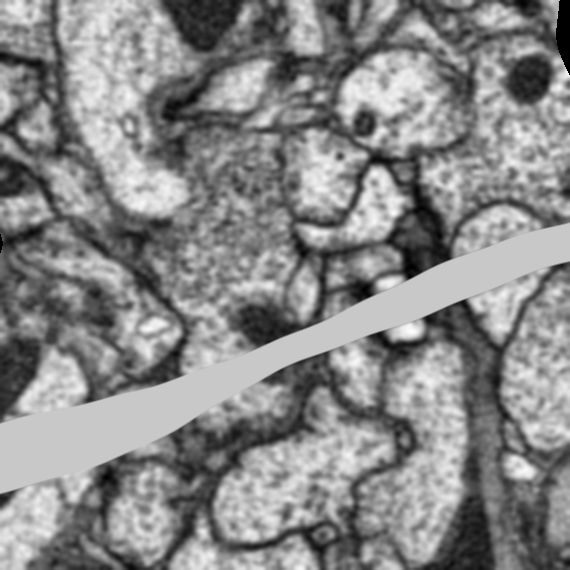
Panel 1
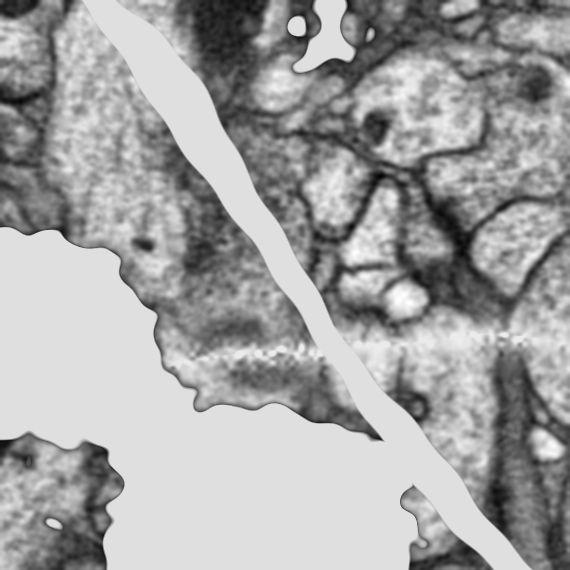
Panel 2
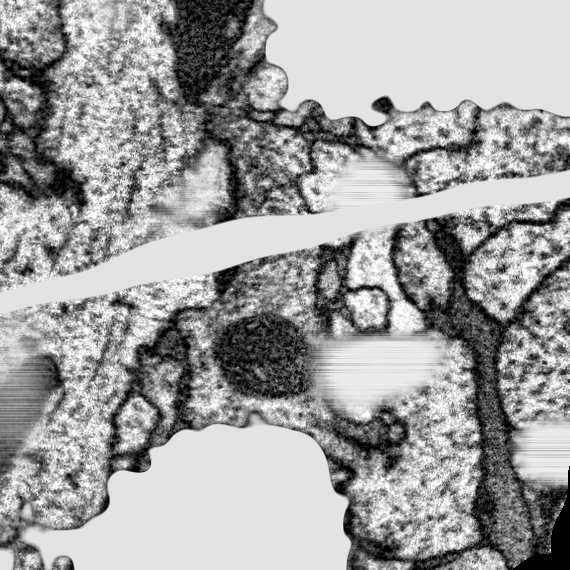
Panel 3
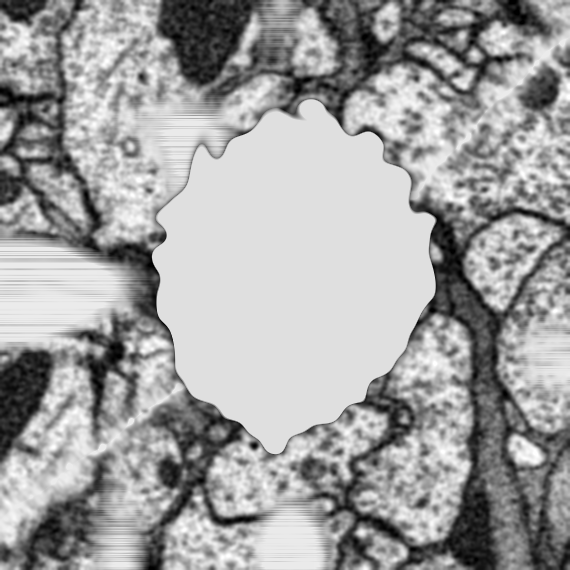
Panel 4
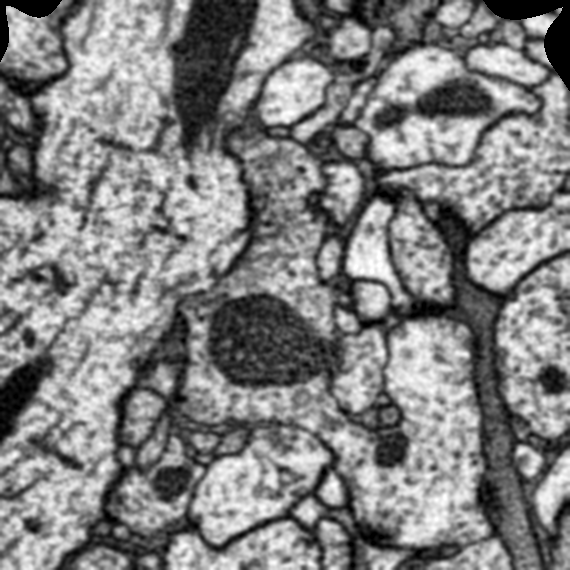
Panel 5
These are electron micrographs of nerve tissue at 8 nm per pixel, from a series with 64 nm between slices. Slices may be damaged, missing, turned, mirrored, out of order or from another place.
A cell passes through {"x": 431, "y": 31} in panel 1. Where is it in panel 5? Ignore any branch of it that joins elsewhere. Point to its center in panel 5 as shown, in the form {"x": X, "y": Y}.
{"x": 503, "y": 61}

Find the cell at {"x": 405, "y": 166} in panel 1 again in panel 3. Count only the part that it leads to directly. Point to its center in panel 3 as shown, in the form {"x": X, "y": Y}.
{"x": 424, "y": 272}

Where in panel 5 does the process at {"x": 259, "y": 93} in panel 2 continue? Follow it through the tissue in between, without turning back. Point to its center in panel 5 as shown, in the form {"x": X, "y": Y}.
{"x": 297, "y": 89}

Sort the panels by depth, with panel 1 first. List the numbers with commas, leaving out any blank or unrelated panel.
1, 4, 2, 3, 5

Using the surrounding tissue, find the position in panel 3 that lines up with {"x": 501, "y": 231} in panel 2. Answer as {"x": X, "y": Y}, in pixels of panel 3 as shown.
{"x": 492, "y": 259}

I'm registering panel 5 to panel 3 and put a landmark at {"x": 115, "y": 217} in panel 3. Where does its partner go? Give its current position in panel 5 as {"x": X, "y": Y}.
{"x": 119, "y": 236}

